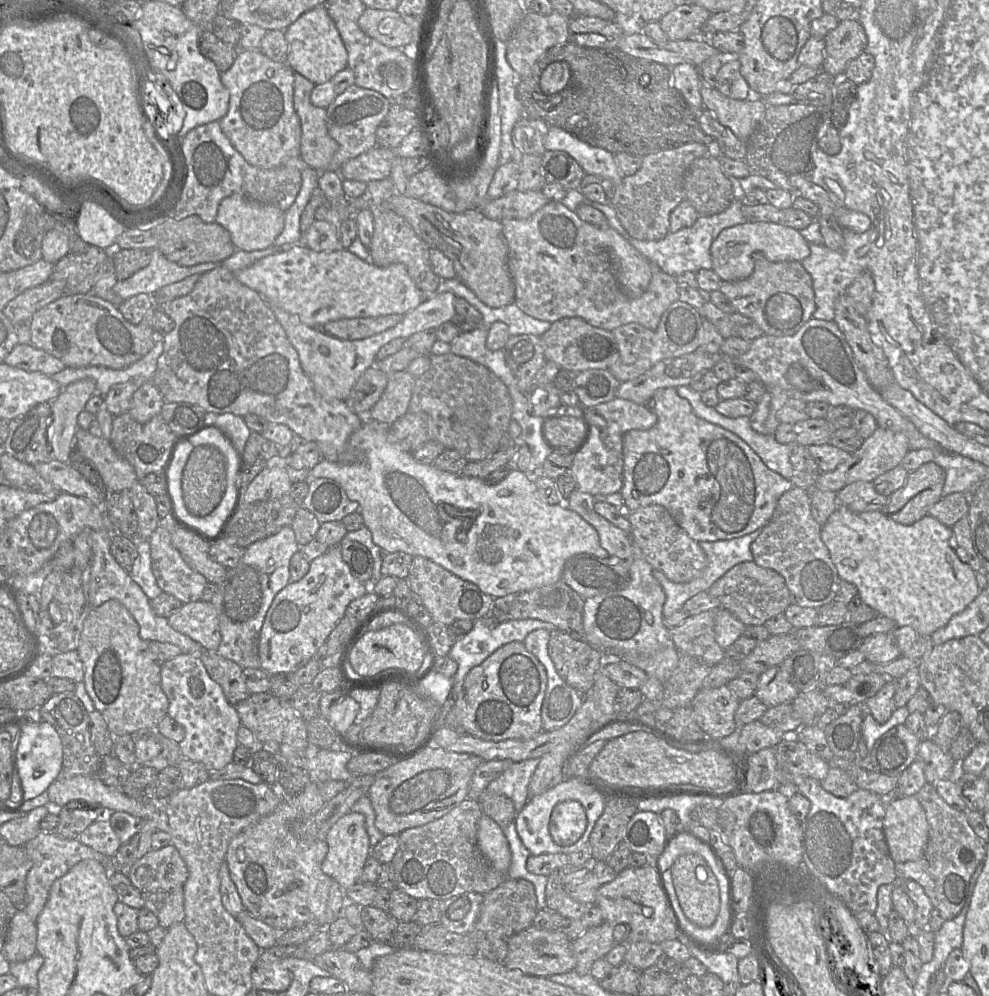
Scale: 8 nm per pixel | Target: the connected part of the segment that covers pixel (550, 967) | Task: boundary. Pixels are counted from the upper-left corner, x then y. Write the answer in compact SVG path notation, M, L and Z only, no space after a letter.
M531 925L510 938L504 964L509 969L520 970L524 974L537 977L549 978L555 974L566 973L576 965L572 942L560 930L540 930Z

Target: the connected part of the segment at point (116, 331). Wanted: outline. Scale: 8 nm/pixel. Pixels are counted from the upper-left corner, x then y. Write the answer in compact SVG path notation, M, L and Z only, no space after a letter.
M92 294L63 295L38 310L30 321L31 345L61 360L66 367L86 368L103 366L124 369L144 357L159 336L152 327L153 308L139 324L128 322L113 303Z

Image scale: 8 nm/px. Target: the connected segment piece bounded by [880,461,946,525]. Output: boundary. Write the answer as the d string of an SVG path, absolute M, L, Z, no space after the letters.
M934 461L921 465L916 470L909 472L905 484L887 497L886 505L880 511L902 525L917 522L927 515L930 508L942 498L945 477L943 468Z

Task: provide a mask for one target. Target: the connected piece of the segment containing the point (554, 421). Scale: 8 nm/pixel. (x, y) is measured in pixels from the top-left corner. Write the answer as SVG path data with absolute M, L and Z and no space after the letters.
M557 415L543 424L544 439L554 448L575 449L584 438L587 428L584 419Z

